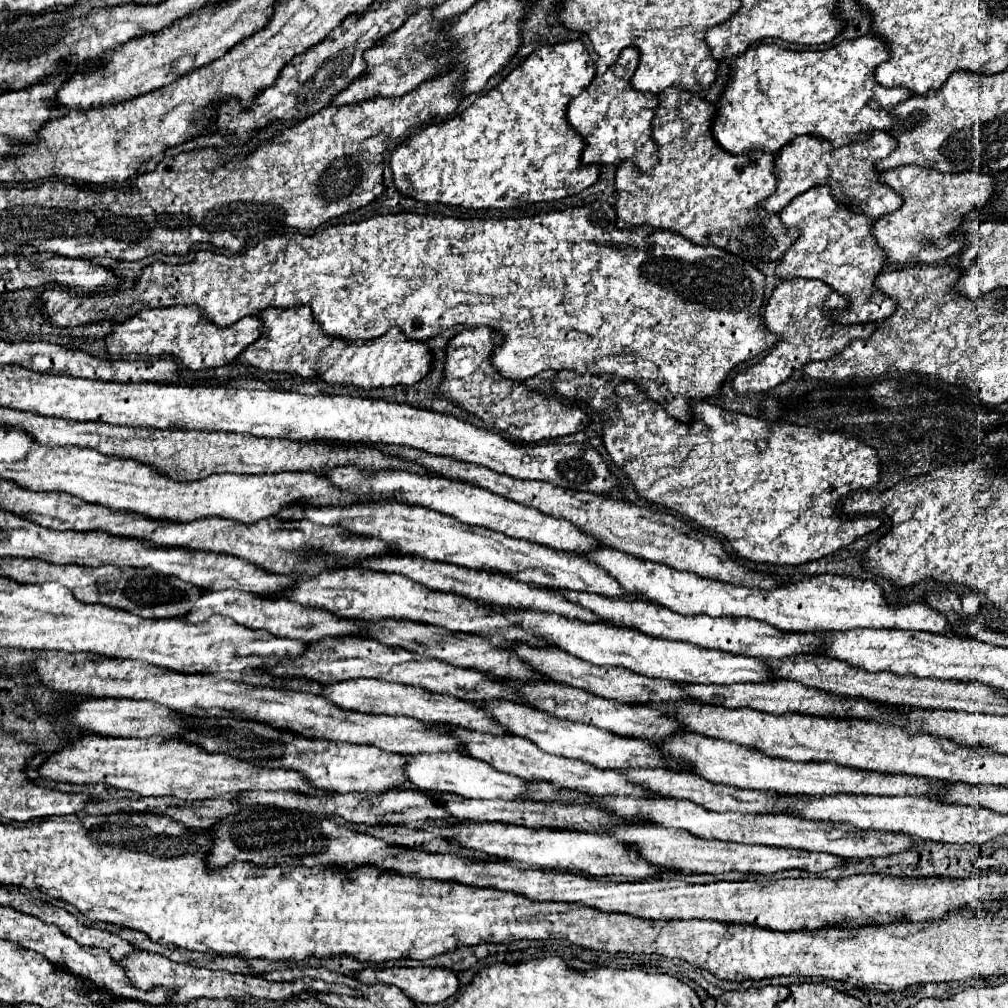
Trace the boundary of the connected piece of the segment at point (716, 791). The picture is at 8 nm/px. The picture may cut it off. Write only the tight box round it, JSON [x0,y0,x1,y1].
[623,770,779,814]

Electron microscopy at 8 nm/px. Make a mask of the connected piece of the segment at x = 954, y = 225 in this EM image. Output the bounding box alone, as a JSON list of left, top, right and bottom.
[873,166,997,268]

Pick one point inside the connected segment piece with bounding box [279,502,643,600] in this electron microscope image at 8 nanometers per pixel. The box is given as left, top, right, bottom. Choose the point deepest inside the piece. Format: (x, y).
(416, 531)

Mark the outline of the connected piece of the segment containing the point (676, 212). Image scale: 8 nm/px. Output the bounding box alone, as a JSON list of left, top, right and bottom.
[617,86,801,264]

